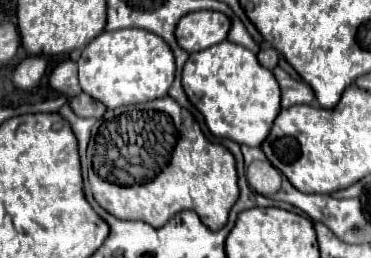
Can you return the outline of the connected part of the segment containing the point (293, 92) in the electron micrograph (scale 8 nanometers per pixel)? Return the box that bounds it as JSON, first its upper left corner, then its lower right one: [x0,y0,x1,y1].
[274,67,314,109]

